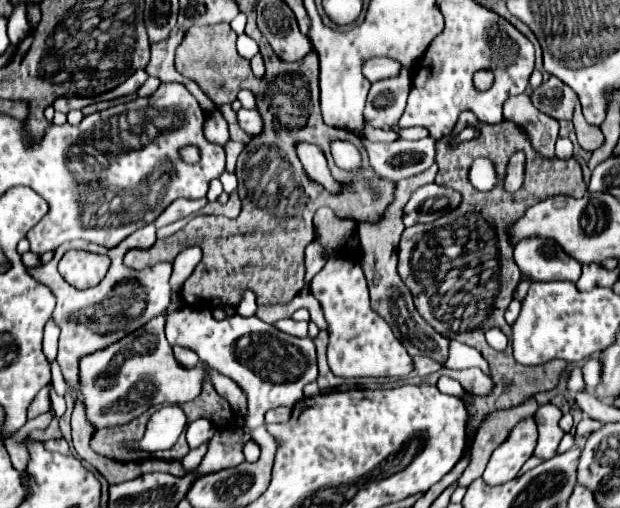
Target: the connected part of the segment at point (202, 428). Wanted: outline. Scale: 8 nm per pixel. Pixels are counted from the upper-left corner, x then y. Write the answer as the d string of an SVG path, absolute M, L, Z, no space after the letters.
M200 417L200 419L192 421L192 433L186 433L188 445L190 445L192 449L196 449L200 443L210 441L210 439L212 439L212 435L214 435L214 431L216 431L214 423L206 421L204 417Z

